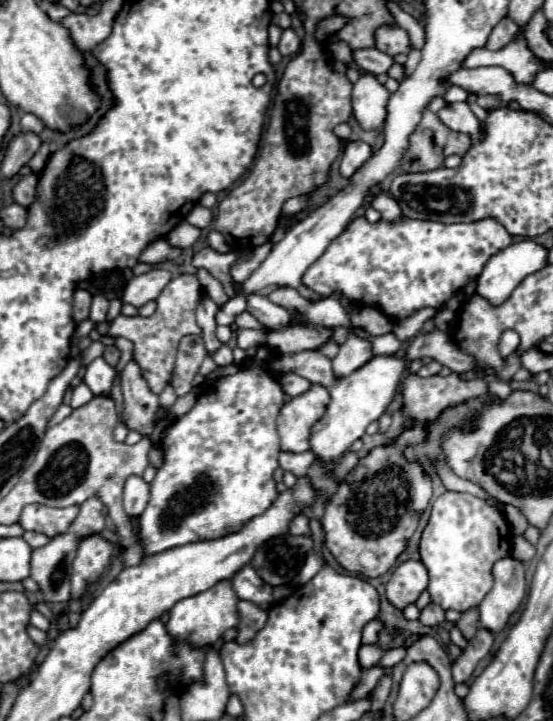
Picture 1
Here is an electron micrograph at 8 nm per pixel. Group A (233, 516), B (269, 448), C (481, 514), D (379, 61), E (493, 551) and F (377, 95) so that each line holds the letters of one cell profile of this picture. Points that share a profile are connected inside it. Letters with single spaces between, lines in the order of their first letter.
A B
C E
D
F

